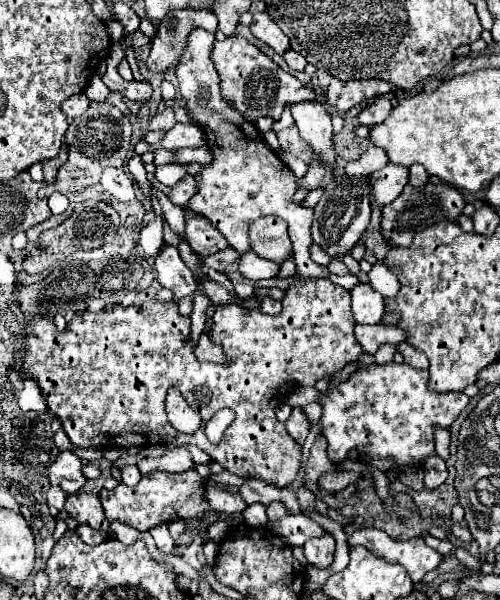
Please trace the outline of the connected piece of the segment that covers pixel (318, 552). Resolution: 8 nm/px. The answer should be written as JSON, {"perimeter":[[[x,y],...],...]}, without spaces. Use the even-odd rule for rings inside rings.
{"perimeter":[[[323,533],[321,537],[315,537],[305,543],[307,561],[319,569],[325,569],[333,563],[333,553],[335,553],[335,537],[331,533]]]}

